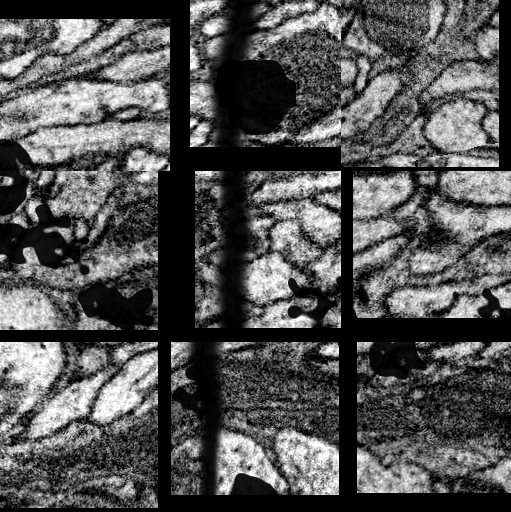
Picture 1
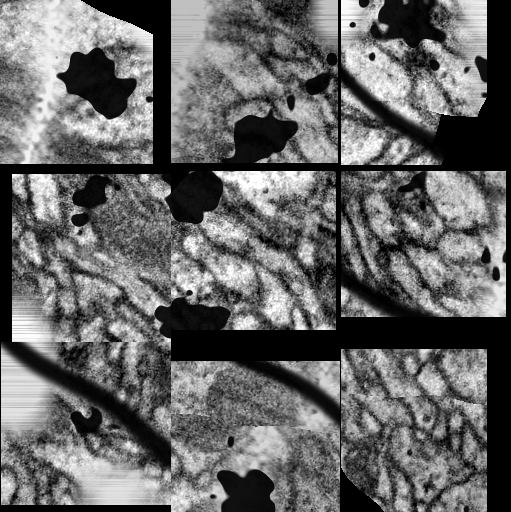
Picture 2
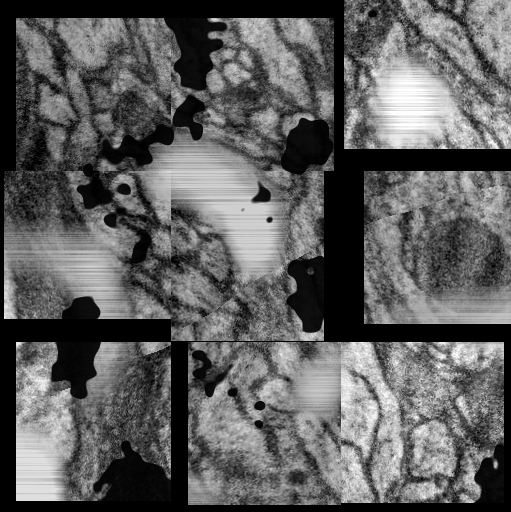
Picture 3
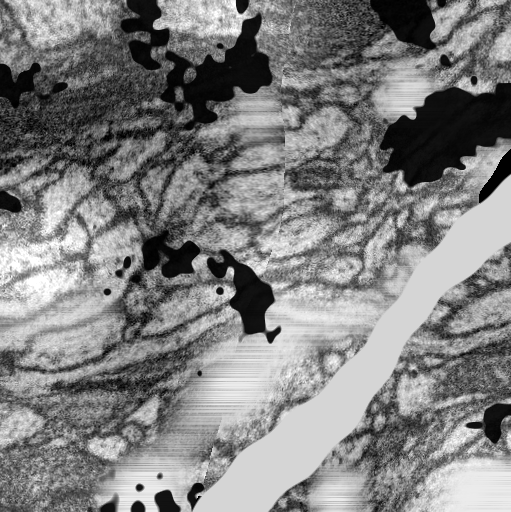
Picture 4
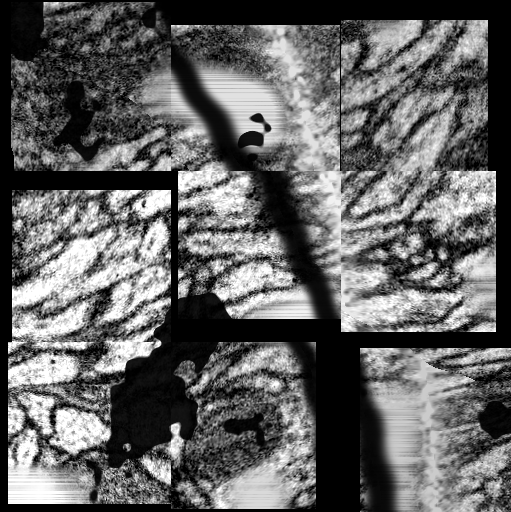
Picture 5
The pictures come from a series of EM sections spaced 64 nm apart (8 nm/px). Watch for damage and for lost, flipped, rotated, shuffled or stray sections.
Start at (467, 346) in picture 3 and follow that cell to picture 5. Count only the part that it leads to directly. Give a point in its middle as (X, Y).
(167, 471)

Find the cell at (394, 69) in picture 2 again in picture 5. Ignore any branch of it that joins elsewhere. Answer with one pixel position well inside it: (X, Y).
(126, 349)

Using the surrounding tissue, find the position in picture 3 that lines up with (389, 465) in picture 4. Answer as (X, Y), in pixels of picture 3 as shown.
(465, 110)

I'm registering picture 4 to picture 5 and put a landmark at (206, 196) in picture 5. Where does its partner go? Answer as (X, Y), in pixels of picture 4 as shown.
(117, 227)

